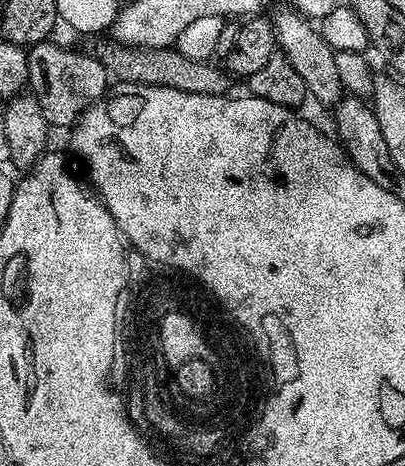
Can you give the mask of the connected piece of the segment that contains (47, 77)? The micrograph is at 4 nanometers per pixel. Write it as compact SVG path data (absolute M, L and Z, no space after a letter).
M38 42L27 49L30 92L38 100L44 120L52 128L70 128L79 116L94 102L105 97L110 86L107 70L91 53L78 52L54 43Z

